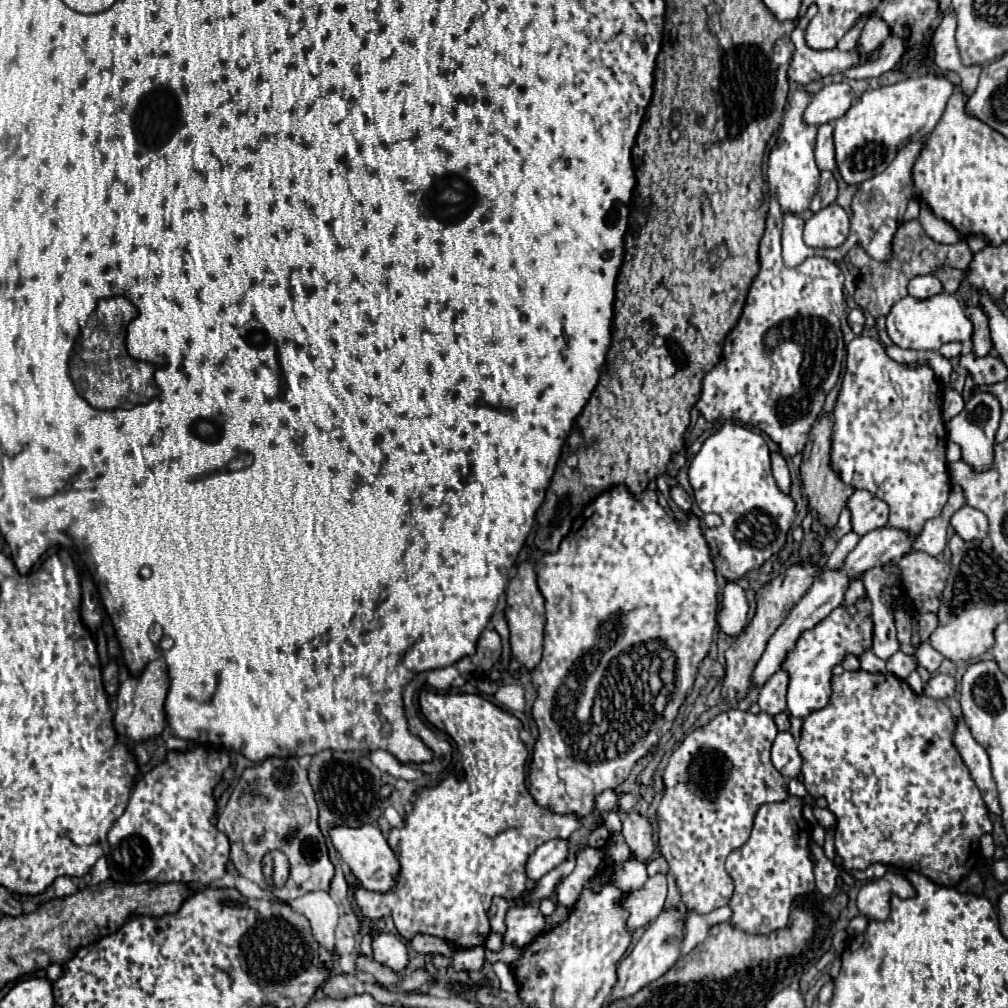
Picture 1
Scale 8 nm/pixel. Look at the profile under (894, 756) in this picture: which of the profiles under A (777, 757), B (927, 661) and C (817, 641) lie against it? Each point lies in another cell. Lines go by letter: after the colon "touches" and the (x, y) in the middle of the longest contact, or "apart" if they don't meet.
A: touches (800, 756)
B: apart
C: touches (828, 699)

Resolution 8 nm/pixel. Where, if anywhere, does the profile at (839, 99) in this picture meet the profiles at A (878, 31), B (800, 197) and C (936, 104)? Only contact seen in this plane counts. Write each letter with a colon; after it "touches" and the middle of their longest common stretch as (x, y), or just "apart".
A: apart
B: touches (804, 111)
C: touches (846, 111)

